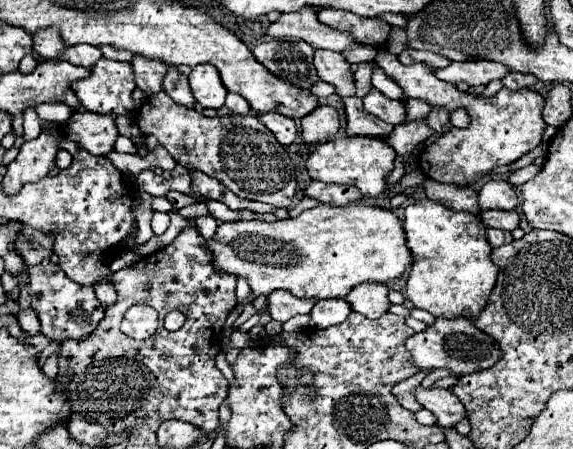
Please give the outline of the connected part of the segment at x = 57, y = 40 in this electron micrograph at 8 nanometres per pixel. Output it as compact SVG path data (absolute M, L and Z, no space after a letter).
M47 30L47 32L39 32L39 34L35 34L33 36L33 52L39 56L39 58L43 58L43 60L53 60L53 58L57 58L61 52L63 52L63 48L65 48L65 44L63 44L63 40L61 40L61 36L57 34L57 30Z

